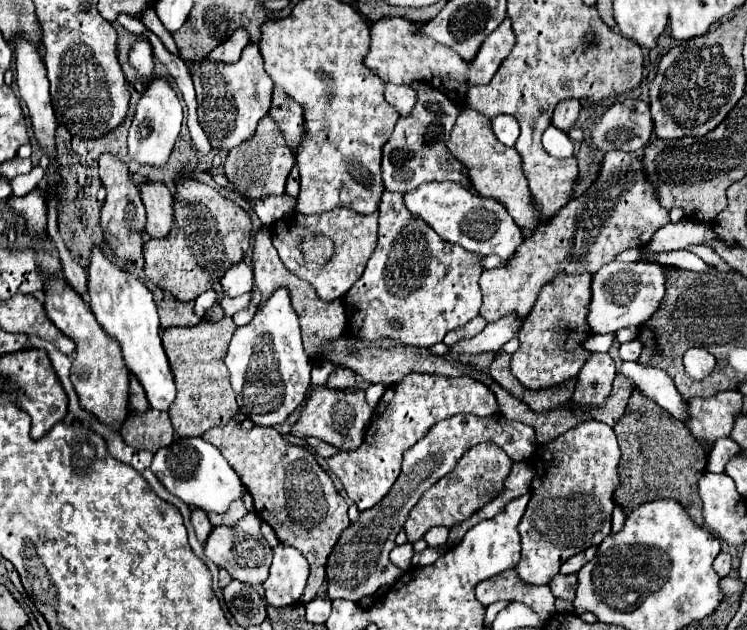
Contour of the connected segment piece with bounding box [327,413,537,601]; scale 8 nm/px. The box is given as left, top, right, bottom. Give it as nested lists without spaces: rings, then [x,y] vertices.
[[[501,413],[481,419],[475,415],[455,415],[445,421],[439,421],[421,441],[417,441],[405,455],[403,455],[403,467],[401,475],[397,477],[391,491],[385,495],[381,503],[377,503],[367,513],[361,513],[359,521],[349,525],[347,531],[343,531],[341,539],[337,541],[331,557],[327,559],[327,595],[329,599],[349,599],[359,601],[361,597],[371,597],[379,587],[393,587],[397,579],[403,577],[403,569],[395,567],[389,561],[389,553],[395,547],[395,537],[401,531],[403,523],[409,517],[409,511],[417,505],[421,495],[435,485],[441,477],[445,477],[449,471],[455,469],[463,453],[483,441],[497,443],[507,455],[511,455],[513,461],[531,459],[537,443],[535,443],[535,431],[529,425],[523,425],[519,421],[509,421]]]

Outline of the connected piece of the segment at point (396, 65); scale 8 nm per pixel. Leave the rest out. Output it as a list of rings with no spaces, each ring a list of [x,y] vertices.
[[[385,17],[385,19],[379,19],[377,23],[373,23],[371,27],[371,49],[367,53],[367,67],[371,71],[375,71],[385,83],[395,83],[395,85],[403,85],[403,83],[409,83],[413,79],[425,79],[429,81],[429,85],[437,91],[441,91],[443,95],[447,95],[449,99],[453,99],[459,107],[463,103],[463,95],[467,93],[467,89],[471,85],[477,85],[477,83],[489,83],[491,77],[497,73],[499,65],[503,63],[503,59],[513,51],[515,47],[515,33],[513,33],[513,27],[511,27],[511,19],[505,19],[487,39],[485,43],[481,45],[479,49],[479,55],[471,61],[471,63],[465,63],[455,51],[451,51],[449,47],[433,41],[433,39],[419,39],[415,35],[415,29],[421,27],[421,23],[409,23],[401,17]]]

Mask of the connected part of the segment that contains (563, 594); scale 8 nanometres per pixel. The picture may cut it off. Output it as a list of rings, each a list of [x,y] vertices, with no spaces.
[[[555,575],[555,579],[551,579],[549,587],[557,599],[573,601],[575,587],[577,587],[577,575]]]

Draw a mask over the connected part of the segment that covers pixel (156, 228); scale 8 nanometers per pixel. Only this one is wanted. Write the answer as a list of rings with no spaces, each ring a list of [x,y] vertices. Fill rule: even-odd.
[[[149,181],[147,185],[141,187],[141,199],[147,209],[145,231],[149,233],[149,237],[151,239],[167,237],[175,219],[173,217],[173,207],[175,207],[173,193],[163,183]]]

